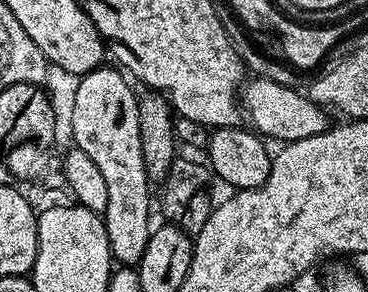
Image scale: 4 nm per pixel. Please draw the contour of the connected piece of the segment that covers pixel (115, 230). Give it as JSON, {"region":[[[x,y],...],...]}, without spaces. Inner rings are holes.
{"region":[[[102,66],[80,77],[75,97],[75,110],[72,115],[73,143],[79,150],[83,150],[83,154],[88,154],[91,157],[91,162],[95,162],[95,166],[99,166],[99,171],[103,173],[103,179],[107,181],[107,210],[103,214],[103,219],[105,221],[105,229],[107,230],[107,238],[109,239],[109,249],[113,252],[114,261],[121,266],[137,266],[140,265],[143,254],[147,250],[147,242],[149,241],[149,233],[151,231],[151,223],[149,224],[149,188],[151,188],[151,181],[147,178],[147,170],[143,162],[143,146],[139,146],[138,93],[133,93],[132,86],[116,72],[116,70],[118,71],[116,67],[113,68]]]}

